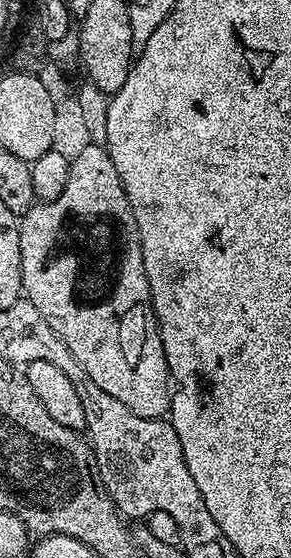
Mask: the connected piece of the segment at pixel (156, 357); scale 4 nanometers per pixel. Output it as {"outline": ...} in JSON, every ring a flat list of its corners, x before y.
{"outline":[[85,144,75,155,71,155,68,167,70,176,66,180,66,188,62,188,62,196,53,202,37,201,20,218,20,285,22,294,30,304,41,313,43,320,53,329,70,348,70,353,78,359,78,364,86,368,86,373,92,377,98,388,108,395,114,396,143,418,164,418,169,413,172,396,170,393,170,375,166,364,166,352,162,348,160,329,156,323,156,313,152,310,150,284,146,280,144,261,142,260,142,240,138,236,138,224,134,220,134,212,126,192,122,188,122,180,118,180,118,168,114,168,114,160,110,160,107,149,103,145]]}

